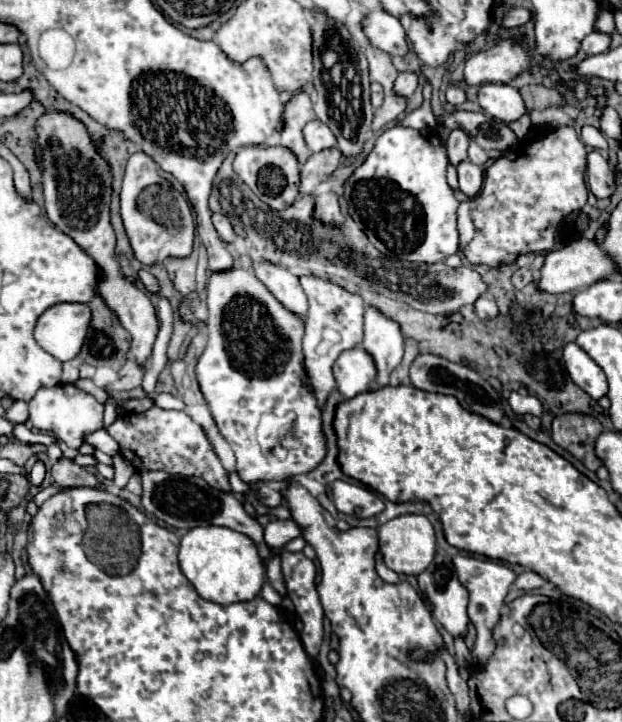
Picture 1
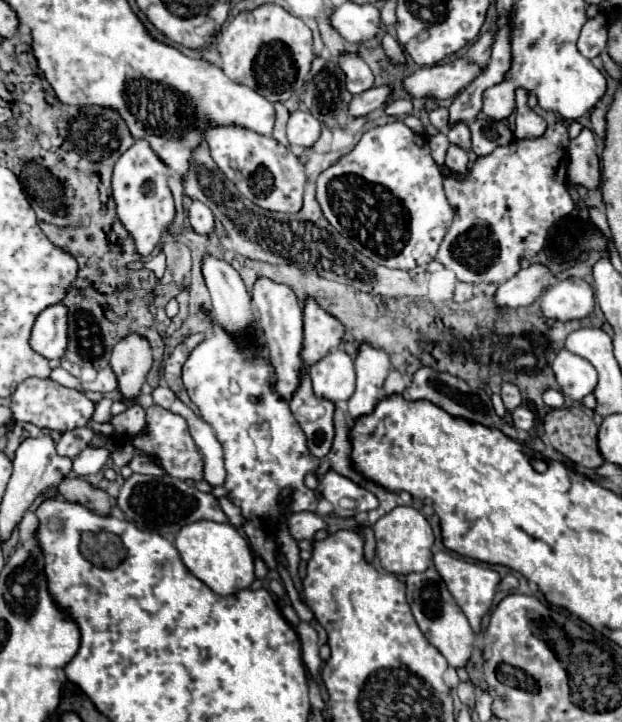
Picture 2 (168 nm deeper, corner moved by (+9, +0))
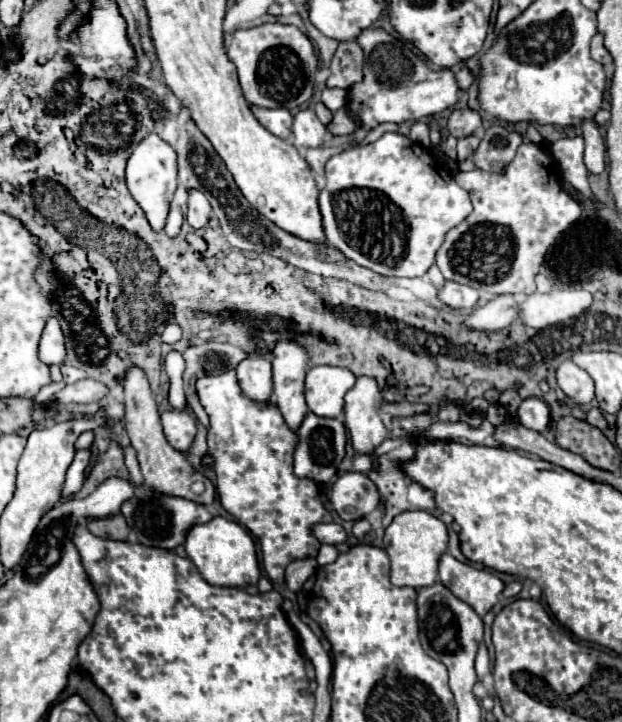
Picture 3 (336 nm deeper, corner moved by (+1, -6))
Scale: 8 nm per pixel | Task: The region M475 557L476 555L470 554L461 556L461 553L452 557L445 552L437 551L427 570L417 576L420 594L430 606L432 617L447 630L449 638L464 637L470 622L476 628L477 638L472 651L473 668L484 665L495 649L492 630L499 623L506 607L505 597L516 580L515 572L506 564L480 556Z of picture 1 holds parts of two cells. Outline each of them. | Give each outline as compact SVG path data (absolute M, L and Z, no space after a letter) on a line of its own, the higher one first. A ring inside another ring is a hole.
M437 551L427 570L418 574L417 579L420 594L425 603L430 606L432 617L443 625L443 628L447 630L449 638L454 636L464 637L468 630L467 625L470 623L467 613L468 592L465 586L461 584L459 577L457 577L452 556L445 552Z
M466 554L466 556L453 556L452 562L455 565L457 577L461 584L465 586L468 592L468 607L467 613L470 622L477 630L477 638L475 640L475 647L472 651L472 665L477 668L484 665L487 659L491 657L493 649L495 649L495 641L492 640L492 630L497 623L499 623L502 616L503 609L506 607L505 597L516 580L516 575L511 568L500 561L493 559L481 558L476 555Z

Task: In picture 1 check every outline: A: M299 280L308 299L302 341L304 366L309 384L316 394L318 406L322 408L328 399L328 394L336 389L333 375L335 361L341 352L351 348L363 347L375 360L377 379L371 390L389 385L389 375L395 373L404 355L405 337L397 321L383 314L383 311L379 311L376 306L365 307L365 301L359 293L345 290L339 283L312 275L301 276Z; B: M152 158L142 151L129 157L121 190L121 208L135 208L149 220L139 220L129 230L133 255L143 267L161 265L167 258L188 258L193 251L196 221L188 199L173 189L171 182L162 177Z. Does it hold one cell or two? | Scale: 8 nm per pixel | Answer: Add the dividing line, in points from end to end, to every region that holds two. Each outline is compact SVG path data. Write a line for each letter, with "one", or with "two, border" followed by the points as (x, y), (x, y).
A: two, border (366, 307), (362, 314), (363, 335), (360, 346)
B: one

